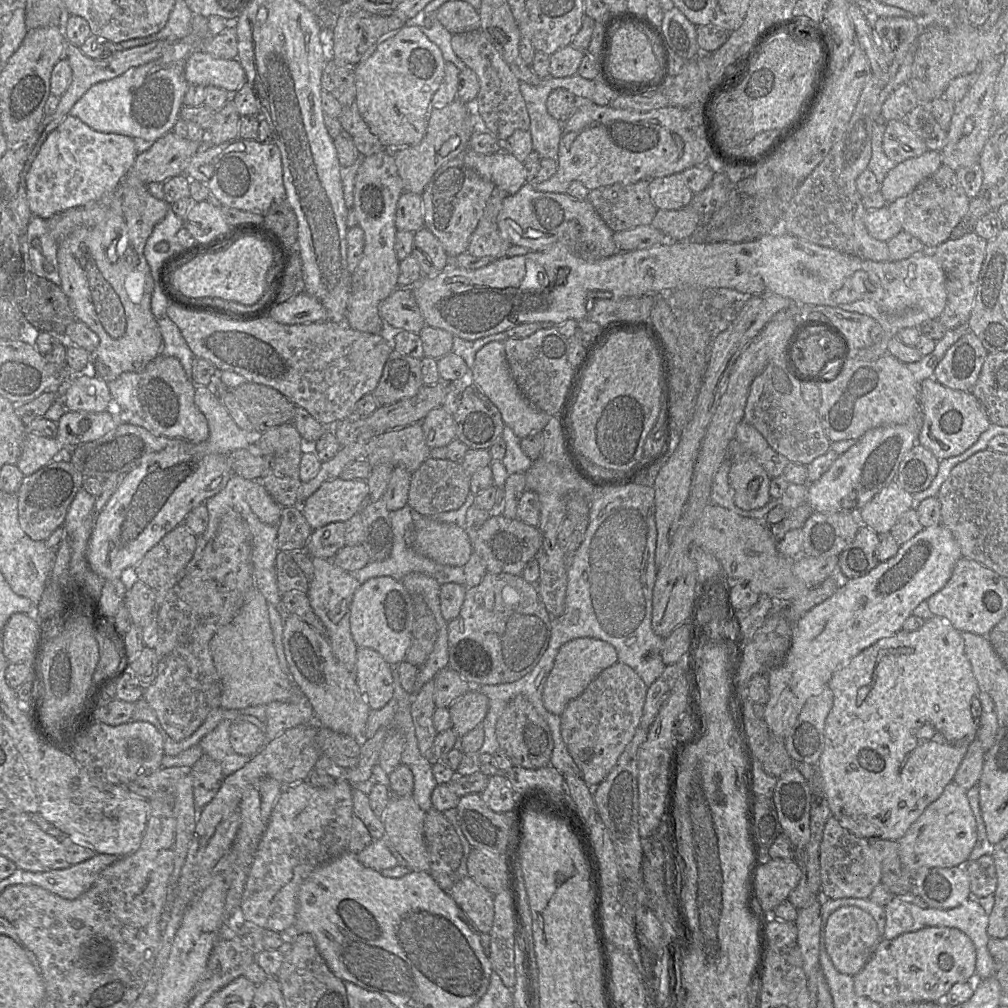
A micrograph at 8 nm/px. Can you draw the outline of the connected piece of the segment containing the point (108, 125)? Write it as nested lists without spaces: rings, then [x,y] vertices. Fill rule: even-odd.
[[[194,14],[192,31],[186,37],[171,43],[163,55],[144,65],[131,68],[120,76],[93,85],[72,107],[69,115],[78,117],[88,126],[103,133],[115,133],[134,138],[136,150],[142,153],[167,132],[173,130],[183,107],[183,98],[189,87],[185,79],[185,65],[189,56],[200,51],[202,43],[212,36],[208,19]]]

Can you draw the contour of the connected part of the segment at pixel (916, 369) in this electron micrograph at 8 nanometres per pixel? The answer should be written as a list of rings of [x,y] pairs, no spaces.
[[[968,323],[947,330],[944,337],[936,342],[935,348],[930,354],[923,356],[917,362],[905,363],[915,380],[920,384],[926,378],[934,378],[936,366],[944,357],[947,350],[969,331]]]

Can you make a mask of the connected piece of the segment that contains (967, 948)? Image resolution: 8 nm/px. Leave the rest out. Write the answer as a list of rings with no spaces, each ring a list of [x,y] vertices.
[[[926,927],[887,940],[881,939],[872,956],[854,977],[854,991],[880,1005],[897,1002],[942,1001],[955,983],[975,982],[976,950],[961,930]]]

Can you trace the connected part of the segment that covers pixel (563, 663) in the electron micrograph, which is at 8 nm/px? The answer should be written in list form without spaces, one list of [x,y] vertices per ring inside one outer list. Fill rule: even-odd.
[[[583,637],[566,642],[560,647],[544,685],[542,699],[545,709],[560,716],[568,703],[580,696],[591,681],[604,669],[617,662],[618,655],[615,648],[606,641]]]

